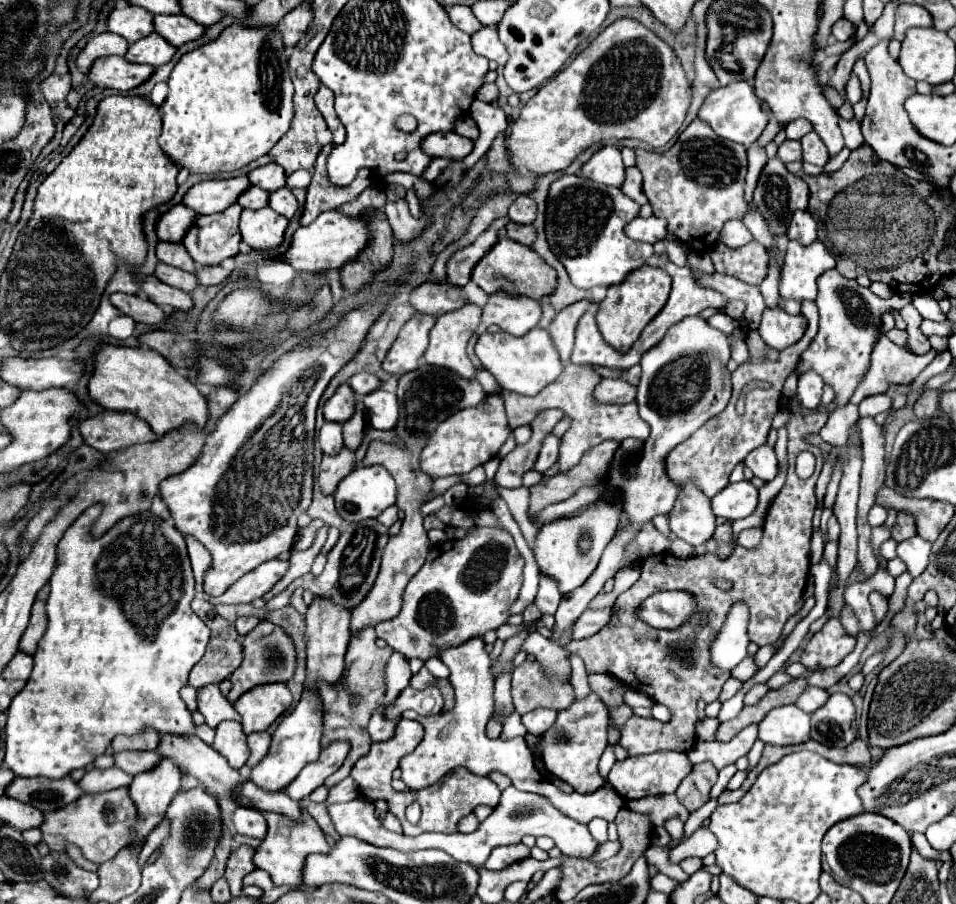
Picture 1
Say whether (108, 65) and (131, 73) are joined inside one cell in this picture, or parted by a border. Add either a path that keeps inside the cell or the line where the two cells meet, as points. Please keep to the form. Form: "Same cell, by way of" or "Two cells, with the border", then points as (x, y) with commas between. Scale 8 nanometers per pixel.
Same cell, by way of (120, 65)

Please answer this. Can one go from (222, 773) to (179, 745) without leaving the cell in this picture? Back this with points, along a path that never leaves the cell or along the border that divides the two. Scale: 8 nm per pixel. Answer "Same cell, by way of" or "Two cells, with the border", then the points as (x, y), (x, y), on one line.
Same cell, by way of (201, 761)

